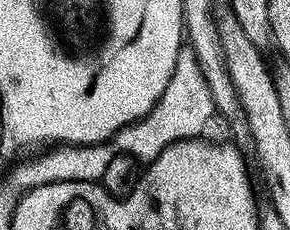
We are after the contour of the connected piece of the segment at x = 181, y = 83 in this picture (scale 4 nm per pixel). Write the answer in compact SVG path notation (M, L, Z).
M183 47L178 51L174 73L161 94L161 101L157 102L144 118L118 130L112 139L103 142L104 146L110 147L111 159L106 159L106 155L94 155L94 159L90 159L90 155L86 155L87 179L90 182L101 180L104 171L108 169L108 163L119 154L130 154L139 162L149 163L175 141L199 138L214 114L211 91L203 70L200 69L198 58L189 47Z

